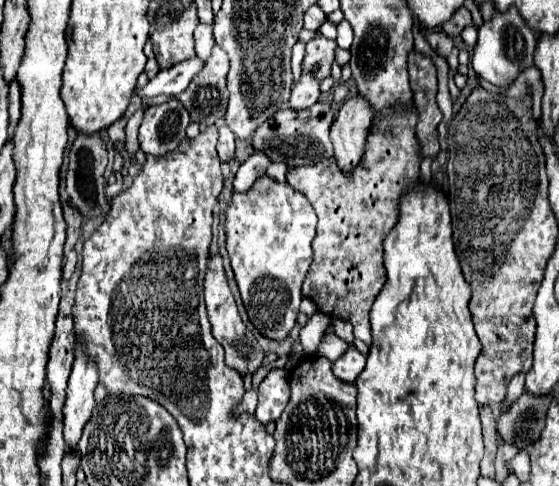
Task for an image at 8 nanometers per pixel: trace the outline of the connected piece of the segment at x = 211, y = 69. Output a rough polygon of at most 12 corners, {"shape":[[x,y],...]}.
{"shape":[[214,46],[206,66],[176,100],[192,122],[226,114],[228,56]]}

